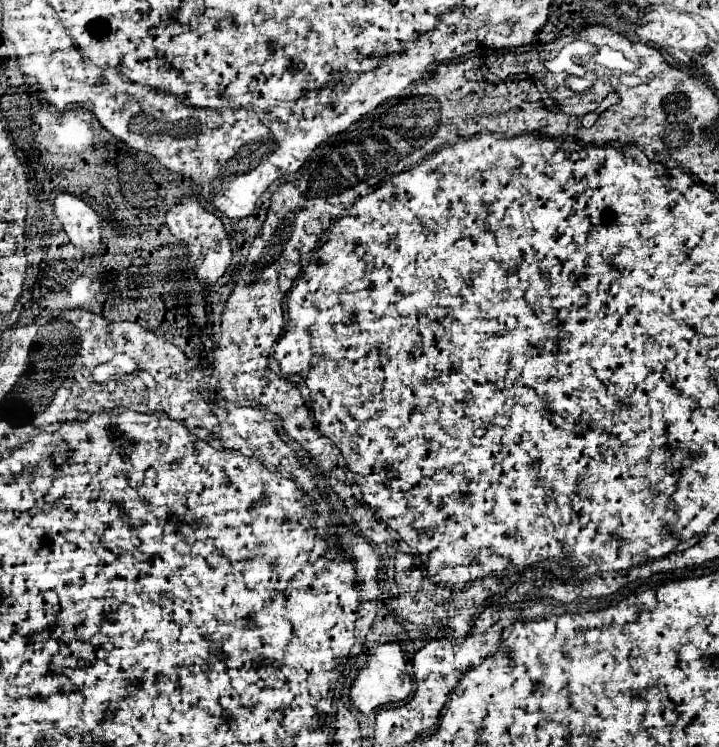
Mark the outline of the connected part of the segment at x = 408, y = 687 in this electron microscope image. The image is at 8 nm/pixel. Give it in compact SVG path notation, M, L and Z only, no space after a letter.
M382 644L376 648L374 654L368 656L364 668L358 672L358 676L350 688L350 700L356 706L356 710L360 710L362 714L368 716L374 710L386 708L392 702L400 702L400 700L408 698L410 692L412 692L412 680L406 670L404 652L400 650L398 644Z

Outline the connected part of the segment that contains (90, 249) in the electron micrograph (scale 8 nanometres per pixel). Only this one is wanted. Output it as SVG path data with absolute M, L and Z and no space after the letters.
M62 192L56 194L54 208L70 242L78 250L82 250L84 256L94 256L102 252L100 216L86 202L72 194Z

